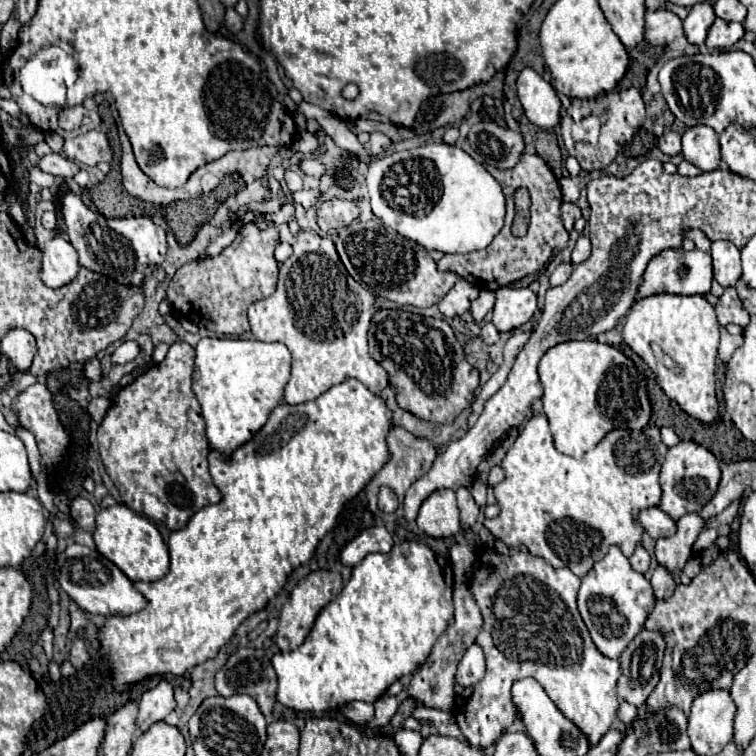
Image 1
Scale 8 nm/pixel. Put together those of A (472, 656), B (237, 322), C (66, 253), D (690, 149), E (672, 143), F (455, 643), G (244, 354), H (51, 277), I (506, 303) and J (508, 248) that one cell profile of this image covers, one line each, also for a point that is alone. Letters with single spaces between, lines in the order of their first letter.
A
B
C H
D
E
F
G
I
J

